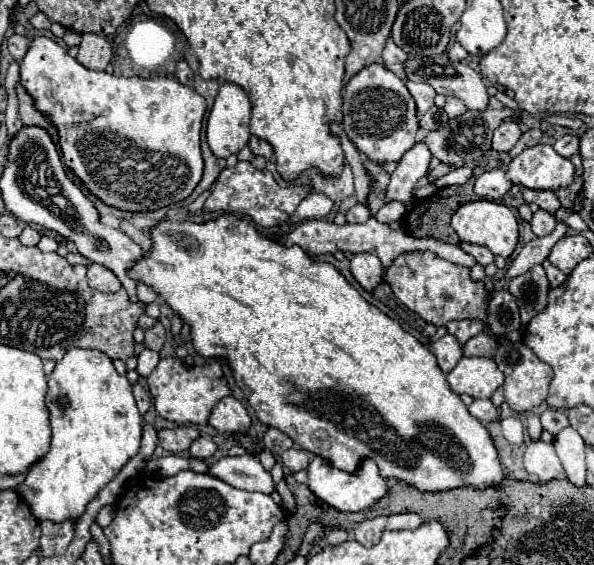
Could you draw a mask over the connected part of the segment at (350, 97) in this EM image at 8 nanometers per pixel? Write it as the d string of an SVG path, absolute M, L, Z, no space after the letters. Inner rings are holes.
M373 63L361 69L345 87L343 93L343 131L349 141L369 161L385 165L399 163L401 157L415 145L415 133L419 129L417 109L405 83L387 67Z

